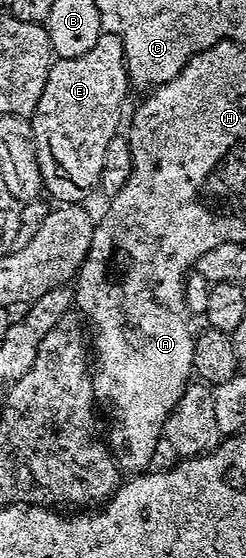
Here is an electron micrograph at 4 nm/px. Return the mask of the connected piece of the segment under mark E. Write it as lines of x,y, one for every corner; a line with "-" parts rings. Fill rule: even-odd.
102,32
95,47
91,47
91,51
83,51
83,55
75,55
75,59
63,57
54,60
47,75
47,87
43,87
43,95
39,95
39,103
31,118
43,189
46,194
50,193
48,196
54,202
81,203
92,189
98,188
99,171
103,169
107,143
118,136
121,108
125,105
128,93
131,93
131,86
129,73
125,70
125,48
116,32

